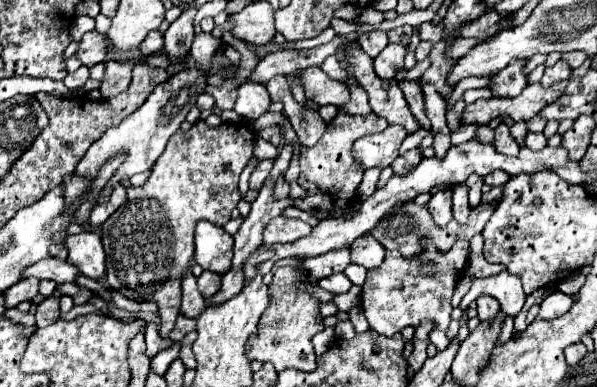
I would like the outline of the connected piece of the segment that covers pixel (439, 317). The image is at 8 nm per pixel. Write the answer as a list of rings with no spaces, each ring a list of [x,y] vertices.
[[[423,238],[423,252],[413,258],[403,258],[399,250],[387,250],[383,264],[367,272],[361,290],[361,308],[371,330],[383,336],[393,336],[407,326],[417,327],[423,320],[433,320],[435,328],[431,332],[431,342],[435,342],[439,352],[445,350],[451,342],[447,338],[447,326],[453,310],[451,296],[459,274],[467,264],[467,244],[469,242],[459,240],[451,250],[441,252],[435,248],[431,238]]]

